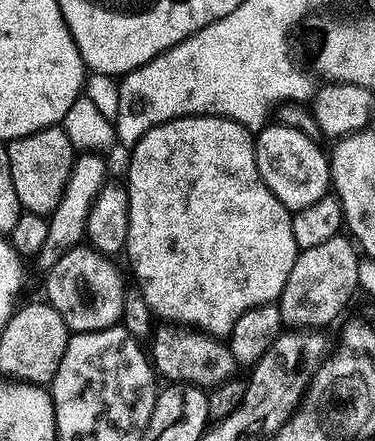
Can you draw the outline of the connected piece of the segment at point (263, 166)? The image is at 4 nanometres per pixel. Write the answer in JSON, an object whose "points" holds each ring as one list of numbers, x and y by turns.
{"points":[[269,123,254,137,258,171,270,191,290,211,310,207,330,193,330,161,317,142,294,127]]}

